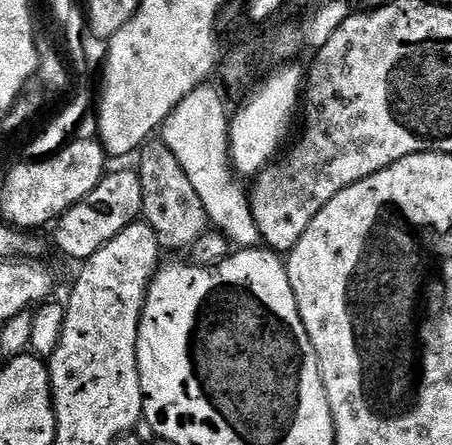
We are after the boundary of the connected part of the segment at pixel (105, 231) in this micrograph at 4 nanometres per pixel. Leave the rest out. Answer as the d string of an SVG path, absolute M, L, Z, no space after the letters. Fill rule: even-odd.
M135 170L107 174L103 178L102 187L102 197L105 203L114 205L114 209L104 212L100 209L75 207L57 218L56 226L58 227L54 237L66 256L80 259L79 261L89 260L96 251L102 249L124 229L129 221L135 220L141 214L142 188ZM110 185L114 185L114 189L109 189Z

